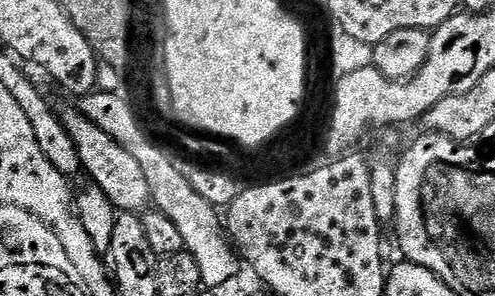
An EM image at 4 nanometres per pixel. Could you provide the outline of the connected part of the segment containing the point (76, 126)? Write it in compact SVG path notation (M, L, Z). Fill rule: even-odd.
M77 108L61 110L60 118L75 144L82 164L81 172L85 176L90 176L89 180L104 191L104 195L113 203L114 208L128 213L145 210L151 204L151 200L148 179L144 179L140 163L136 163L136 159L132 159L132 155L128 155L128 151L124 151L124 147L116 143L116 139L112 139L112 135L100 131L100 127L96 127L96 123L89 121Z

